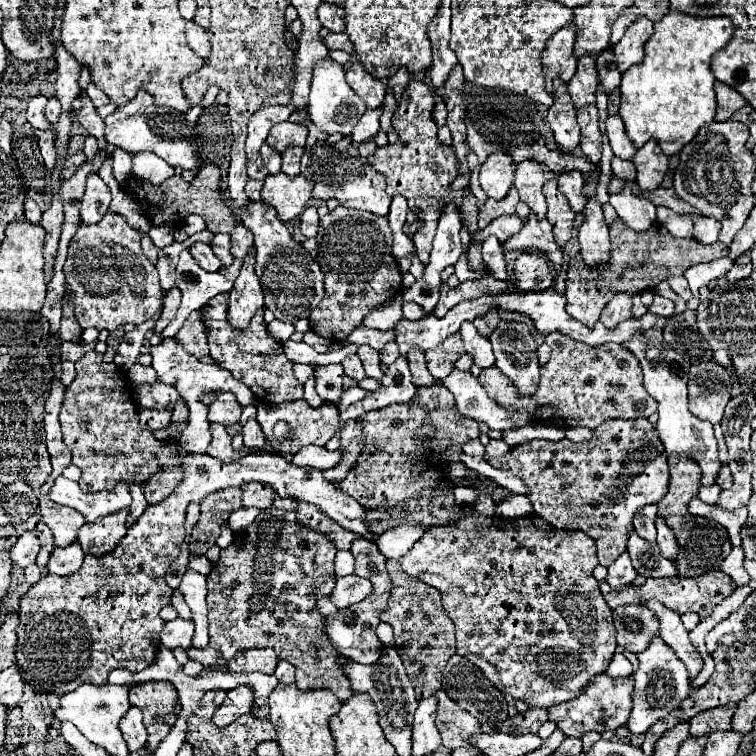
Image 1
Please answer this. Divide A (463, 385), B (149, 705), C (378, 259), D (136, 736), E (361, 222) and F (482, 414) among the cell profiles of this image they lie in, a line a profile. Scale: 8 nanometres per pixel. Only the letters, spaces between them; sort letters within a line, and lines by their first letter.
A F
B
C E
D

